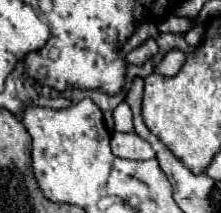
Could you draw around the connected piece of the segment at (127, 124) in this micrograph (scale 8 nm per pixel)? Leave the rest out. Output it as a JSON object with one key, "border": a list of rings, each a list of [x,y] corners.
{"border":[[[121,102],[113,110],[113,120],[115,120],[115,130],[117,132],[133,132],[133,116],[131,116],[131,110],[125,102]]]}

